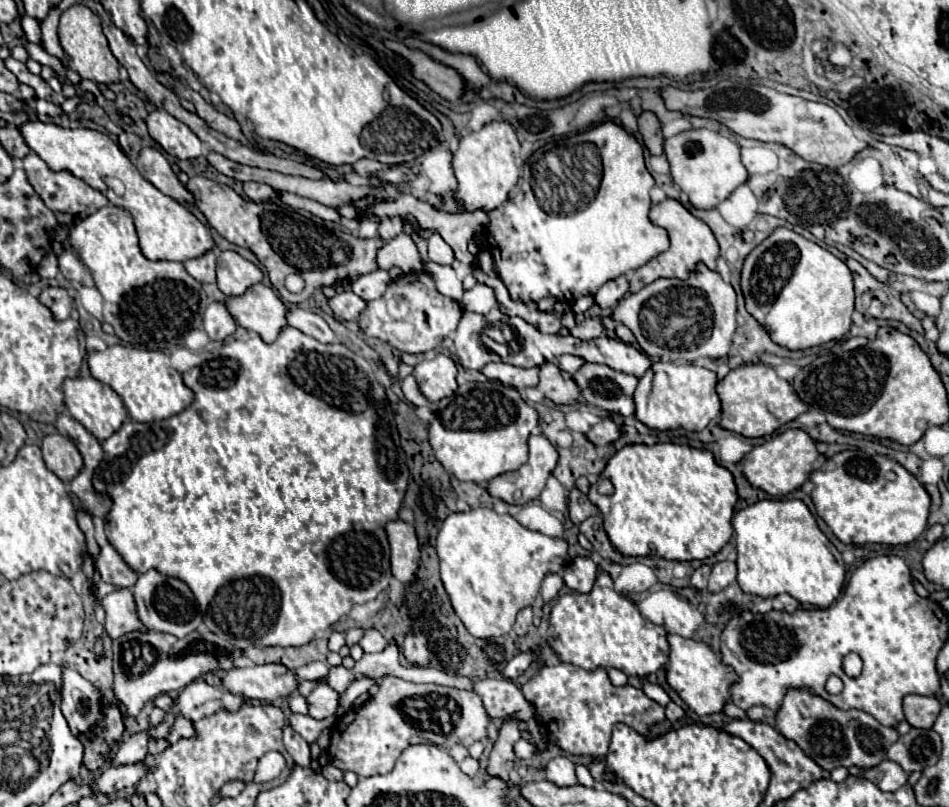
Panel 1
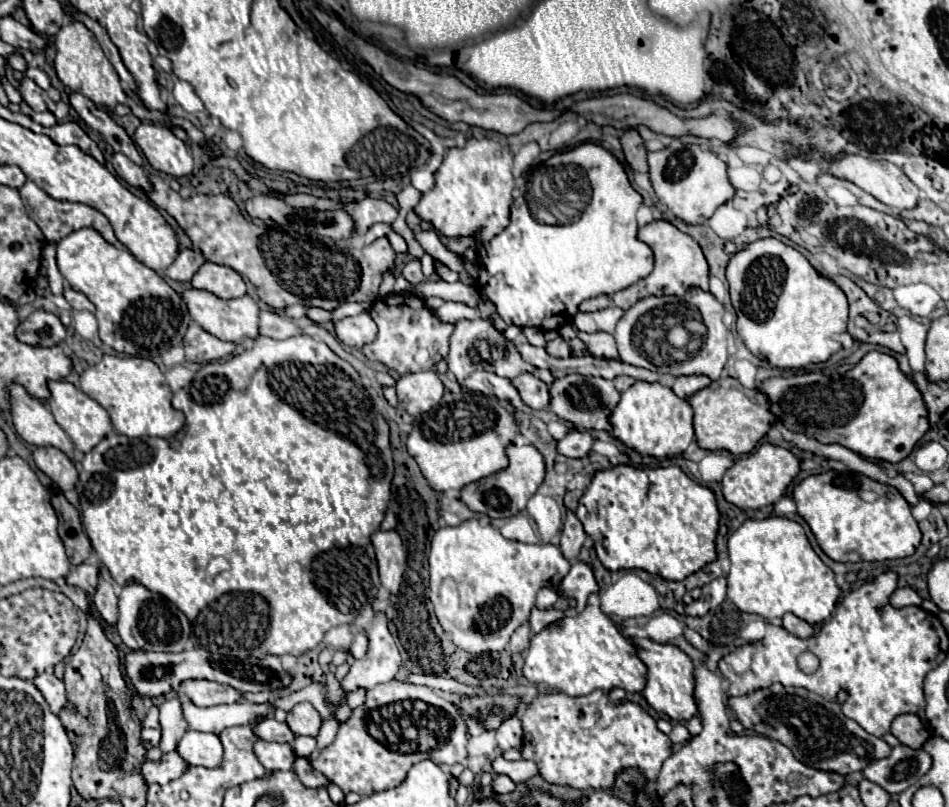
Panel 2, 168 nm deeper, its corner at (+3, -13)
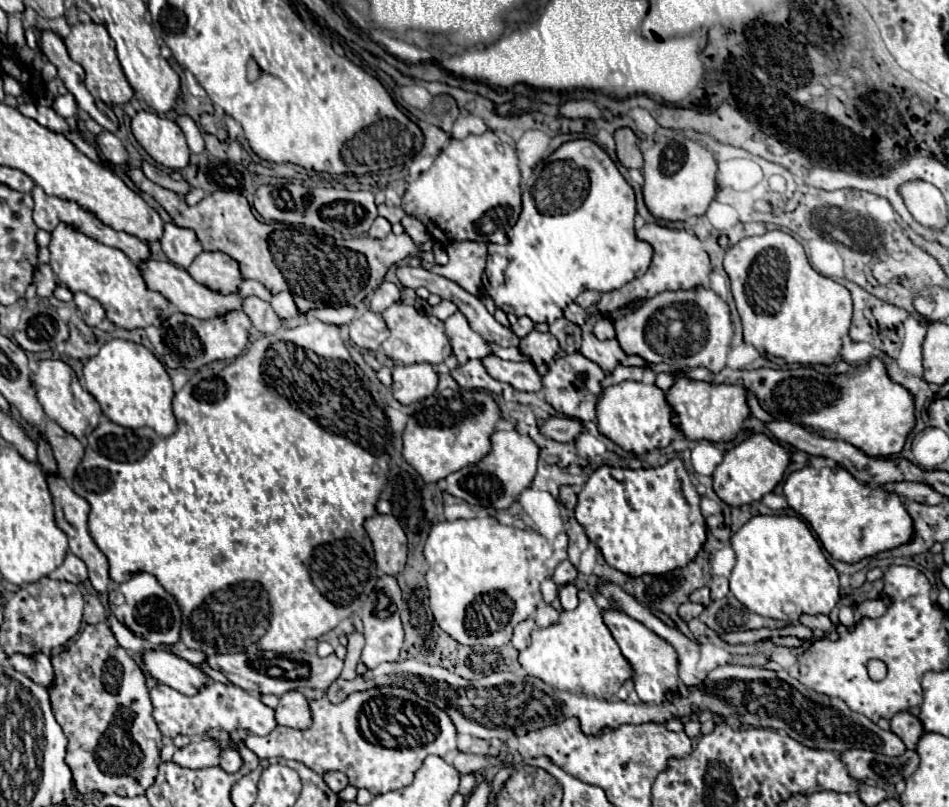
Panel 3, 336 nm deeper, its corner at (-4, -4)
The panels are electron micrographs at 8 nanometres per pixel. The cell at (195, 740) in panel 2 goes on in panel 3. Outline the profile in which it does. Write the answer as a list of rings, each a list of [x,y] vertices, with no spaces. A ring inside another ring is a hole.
[[[225,749],[221,753],[221,769],[223,771],[235,773],[235,771],[241,769],[241,765],[243,765],[243,759],[241,759],[241,755],[235,749]]]

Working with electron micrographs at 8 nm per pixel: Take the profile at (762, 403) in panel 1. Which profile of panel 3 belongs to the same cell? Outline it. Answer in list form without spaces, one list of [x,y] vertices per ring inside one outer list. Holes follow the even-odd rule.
[[[689,377],[675,379],[667,389],[665,399],[673,407],[673,425],[691,441],[707,439],[713,443],[731,441],[737,433],[743,431],[743,423],[749,419],[749,407],[745,401],[745,389],[737,385],[709,385],[705,381],[695,381]]]

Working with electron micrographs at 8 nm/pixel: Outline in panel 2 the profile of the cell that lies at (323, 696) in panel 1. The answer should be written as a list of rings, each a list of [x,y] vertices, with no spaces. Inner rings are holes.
[[[300,702],[288,712],[286,724],[296,736],[318,736],[318,728],[322,726],[322,720],[318,716],[318,710],[310,702]]]

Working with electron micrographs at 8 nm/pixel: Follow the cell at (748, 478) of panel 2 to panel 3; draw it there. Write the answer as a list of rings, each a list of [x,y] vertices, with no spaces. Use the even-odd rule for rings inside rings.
[[[755,433],[729,449],[723,455],[723,461],[713,471],[713,491],[723,503],[739,507],[751,501],[759,501],[763,495],[771,493],[775,485],[783,479],[783,471],[789,465],[789,453],[763,433]]]

